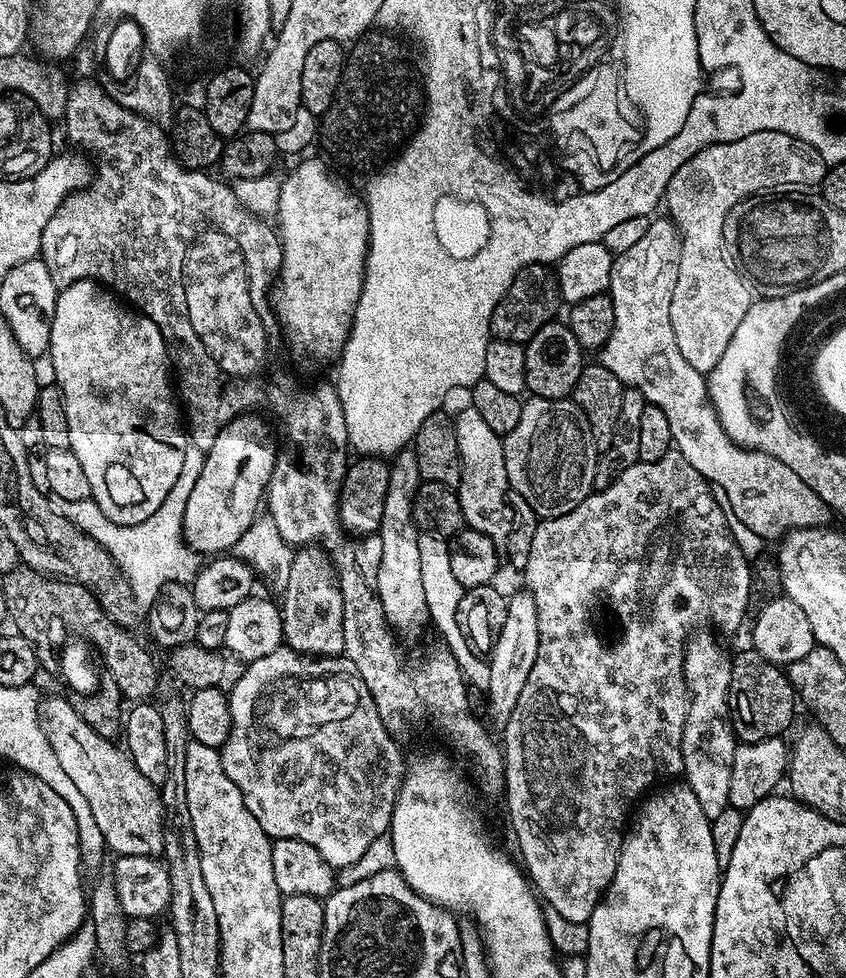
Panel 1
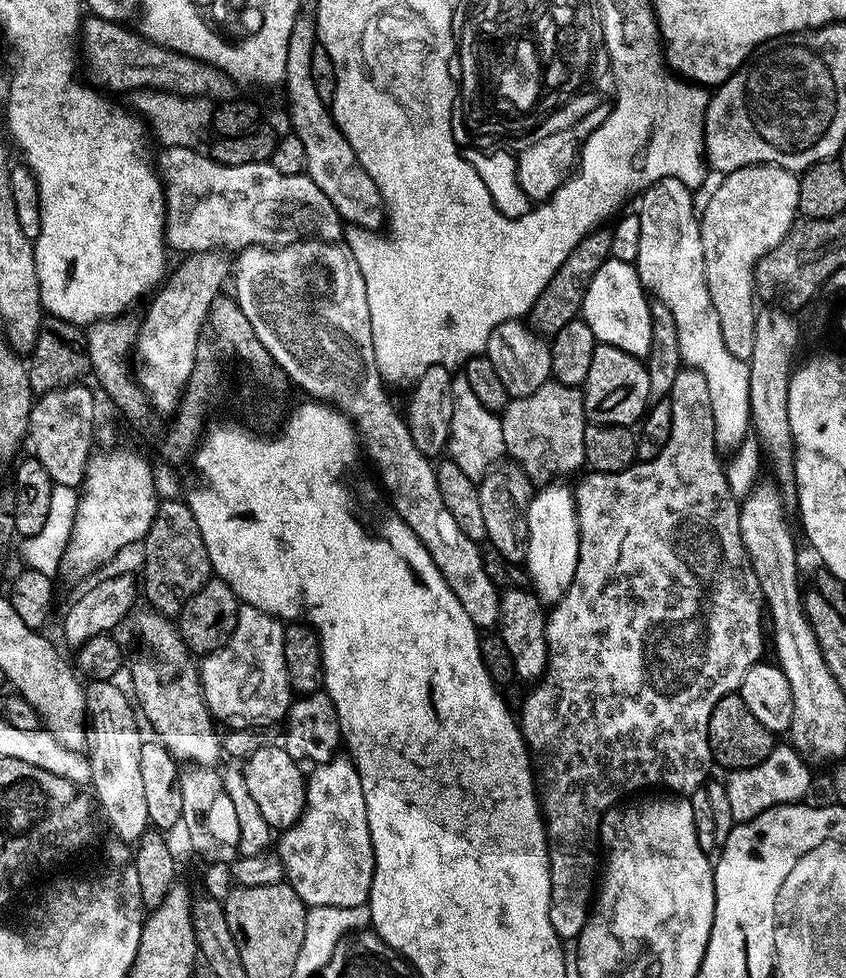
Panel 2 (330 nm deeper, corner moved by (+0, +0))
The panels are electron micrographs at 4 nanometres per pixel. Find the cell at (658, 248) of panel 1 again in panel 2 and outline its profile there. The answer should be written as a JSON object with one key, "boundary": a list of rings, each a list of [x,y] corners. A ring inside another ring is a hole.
{"boundary":[[[663,177],[645,188],[639,197],[638,215],[642,222],[642,238],[638,245],[636,272],[645,289],[662,301],[674,314],[678,326],[678,350],[685,365],[702,374],[710,386],[710,406],[714,410],[716,446],[735,450],[749,439],[752,426],[750,406],[750,370],[748,361],[730,354],[718,326],[718,310],[714,310],[704,273],[704,251],[698,219],[698,208],[692,205],[693,189],[678,178]]]}

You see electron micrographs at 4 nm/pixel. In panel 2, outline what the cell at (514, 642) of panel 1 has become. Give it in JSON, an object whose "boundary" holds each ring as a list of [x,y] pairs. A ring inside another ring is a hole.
{"boundary":[[[552,482],[541,487],[537,496],[533,495],[528,502],[528,558],[526,571],[530,581],[531,591],[540,597],[545,605],[557,604],[570,590],[570,582],[574,582],[574,570],[578,566],[578,542],[580,531],[578,530],[578,518],[576,517],[576,497],[571,487],[560,484],[564,482]]]}

